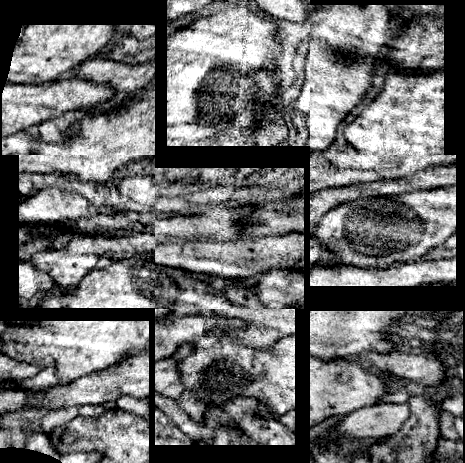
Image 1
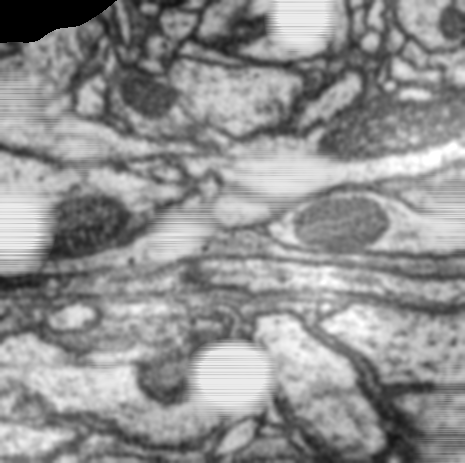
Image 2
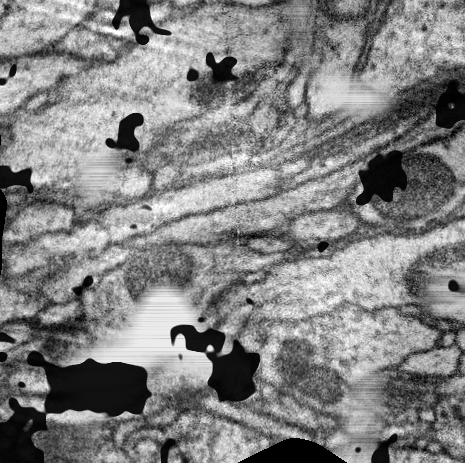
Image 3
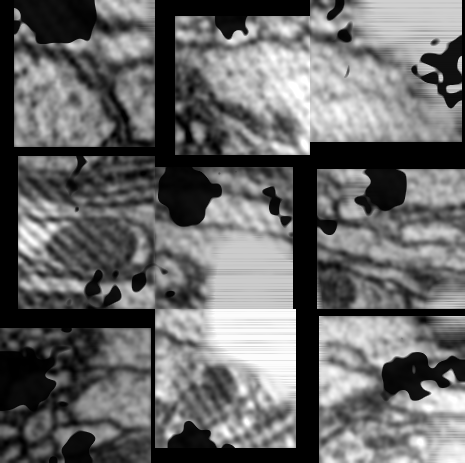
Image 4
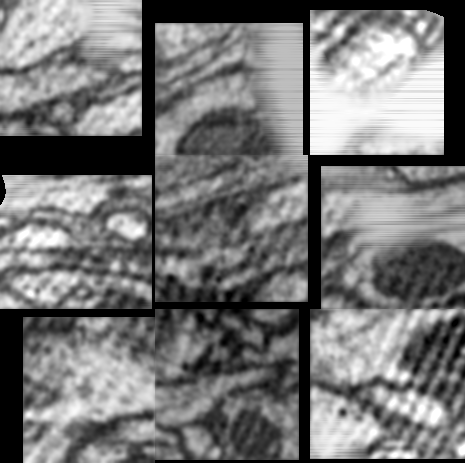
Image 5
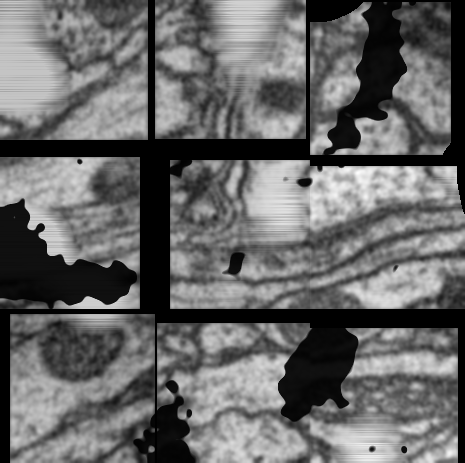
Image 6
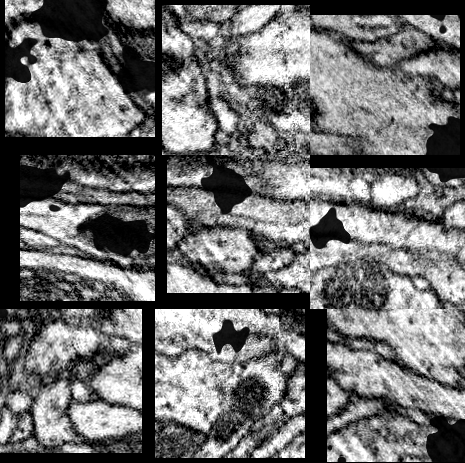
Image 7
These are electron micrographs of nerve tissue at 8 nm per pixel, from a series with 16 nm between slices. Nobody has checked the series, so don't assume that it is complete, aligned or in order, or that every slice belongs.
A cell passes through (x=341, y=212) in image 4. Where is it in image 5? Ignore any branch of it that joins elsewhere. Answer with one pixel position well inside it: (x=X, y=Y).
(x=131, y=227)

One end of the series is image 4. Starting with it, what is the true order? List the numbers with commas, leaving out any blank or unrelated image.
4, 3, 7, 6, 1, 2, 5

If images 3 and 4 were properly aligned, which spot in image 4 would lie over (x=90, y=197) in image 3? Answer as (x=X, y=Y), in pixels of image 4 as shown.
(x=385, y=219)

